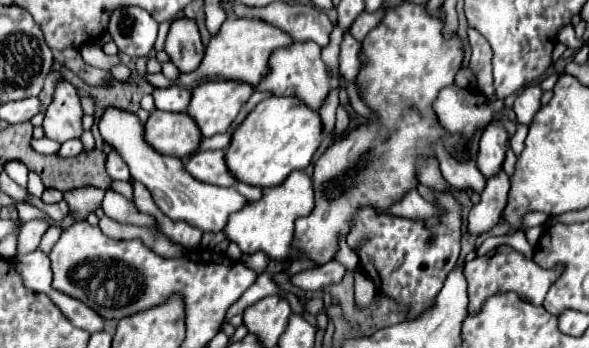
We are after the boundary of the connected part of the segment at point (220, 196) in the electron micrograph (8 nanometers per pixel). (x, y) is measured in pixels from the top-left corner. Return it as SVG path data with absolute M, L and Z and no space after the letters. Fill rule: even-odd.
M109 108L99 122L99 130L105 142L111 144L123 156L123 160L131 170L131 176L149 188L157 208L163 210L163 214L169 216L171 220L183 220L199 228L201 232L223 232L223 228L227 226L227 218L249 204L249 200L241 196L235 188L221 188L199 182L183 170L183 162L179 158L155 152L143 140L143 124L131 112Z

